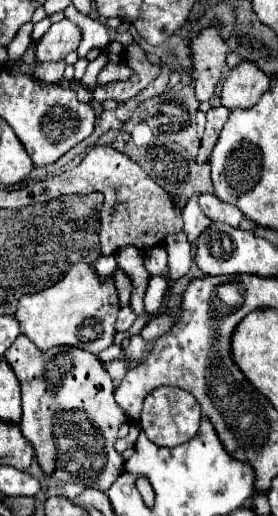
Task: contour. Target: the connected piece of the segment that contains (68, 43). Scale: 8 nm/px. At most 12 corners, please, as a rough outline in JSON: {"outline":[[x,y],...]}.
{"outline":[[69,19],[37,41],[37,63],[63,61],[81,43]]}

